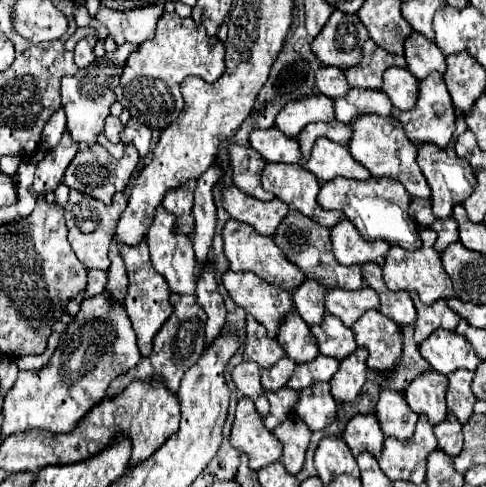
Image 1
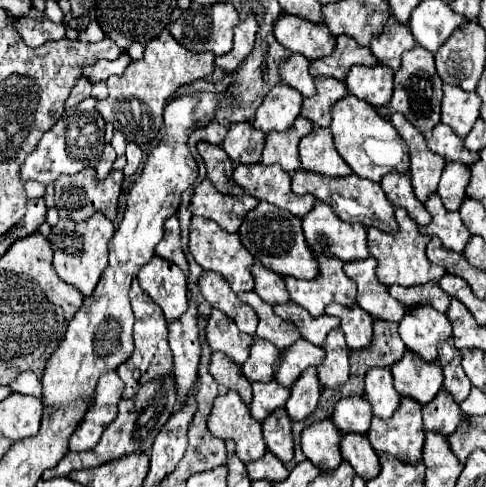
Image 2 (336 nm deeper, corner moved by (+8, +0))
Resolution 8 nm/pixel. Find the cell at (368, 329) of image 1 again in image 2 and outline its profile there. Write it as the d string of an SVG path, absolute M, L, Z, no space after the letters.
M330 303L326 307L326 315L336 315L340 319L340 327L346 337L346 345L350 349L366 347L372 339L372 317L360 309L358 305L344 307L340 303Z

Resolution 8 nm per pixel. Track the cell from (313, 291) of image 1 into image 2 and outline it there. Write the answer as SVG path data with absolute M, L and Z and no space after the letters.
M254 263L250 267L250 273L254 275L254 291L270 305L286 303L288 291L284 287L284 281L278 273L272 273L270 269L264 269L260 263Z

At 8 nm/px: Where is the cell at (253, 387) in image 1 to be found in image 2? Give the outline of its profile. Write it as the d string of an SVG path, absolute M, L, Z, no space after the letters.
M212 353L212 361L208 367L210 375L216 379L218 385L224 385L226 389L234 389L240 393L240 399L248 405L252 401L252 391L250 391L250 381L244 377L242 367L232 363L226 355Z

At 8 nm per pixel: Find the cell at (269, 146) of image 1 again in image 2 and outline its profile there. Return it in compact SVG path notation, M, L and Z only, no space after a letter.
M232 123L228 135L224 139L224 151L232 159L232 163L252 165L260 161L264 147L264 133L246 123Z

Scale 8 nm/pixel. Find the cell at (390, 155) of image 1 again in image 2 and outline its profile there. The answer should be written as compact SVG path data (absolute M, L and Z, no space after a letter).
M346 95L332 105L332 125L330 131L334 135L334 143L342 159L352 167L358 177L366 177L370 181L380 181L384 175L398 171L406 173L410 169L410 157L404 139L392 127L388 119L382 119L368 101L356 99L354 95Z

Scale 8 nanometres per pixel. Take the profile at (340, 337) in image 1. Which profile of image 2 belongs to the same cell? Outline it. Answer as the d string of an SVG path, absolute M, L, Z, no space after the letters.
M286 301L282 305L274 305L272 307L274 313L278 317L282 317L284 321L290 321L292 325L298 327L302 339L314 343L314 345L322 345L326 335L340 327L340 319L336 317L328 317L328 315L320 315L320 317L312 317L306 309L302 309L300 305L292 303L292 301Z

